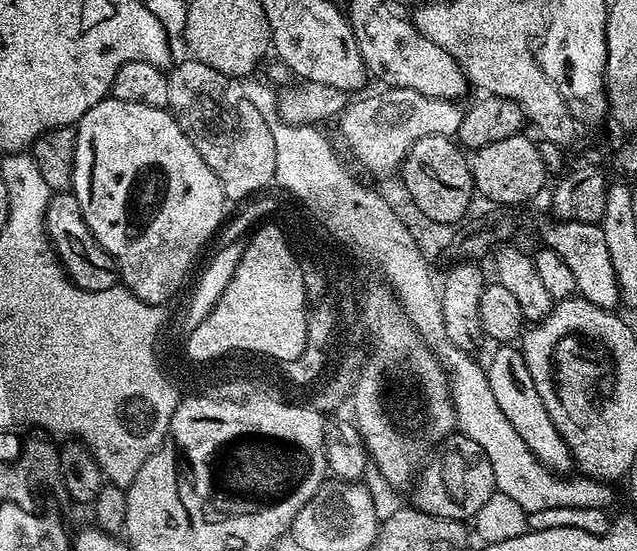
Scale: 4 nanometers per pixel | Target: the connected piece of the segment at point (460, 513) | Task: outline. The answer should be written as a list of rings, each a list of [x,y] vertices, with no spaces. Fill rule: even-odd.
[[[453,435],[444,442],[440,452],[426,461],[420,470],[412,486],[412,489],[414,488],[412,504],[424,513],[465,523],[473,519],[483,507],[483,503],[491,499],[496,487],[495,471],[491,471],[491,463],[483,447],[479,447],[479,443],[471,439]]]

